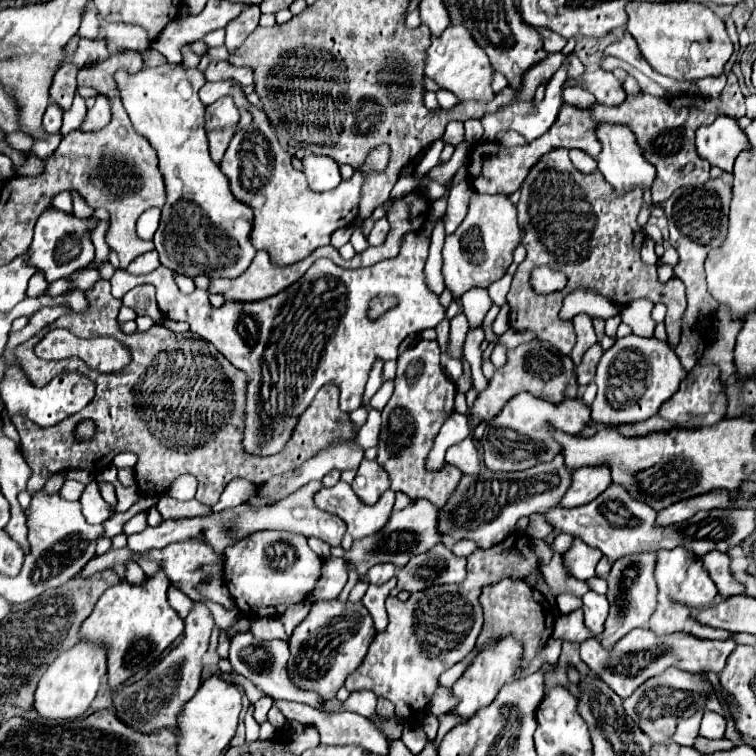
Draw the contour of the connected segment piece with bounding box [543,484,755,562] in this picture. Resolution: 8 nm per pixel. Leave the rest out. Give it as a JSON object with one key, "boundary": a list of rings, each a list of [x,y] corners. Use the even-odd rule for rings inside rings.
{"boundary":[[[611,484],[603,494],[599,494],[593,502],[577,506],[577,508],[555,508],[543,514],[543,518],[559,532],[567,532],[571,536],[579,536],[589,546],[599,548],[611,562],[623,558],[627,554],[641,552],[657,552],[661,548],[683,546],[695,556],[703,556],[709,550],[725,552],[729,546],[741,544],[755,530],[755,512],[745,508],[715,508],[709,512],[699,512],[687,522],[679,522],[675,526],[659,526],[657,512],[647,504],[633,500],[623,486]]]}

